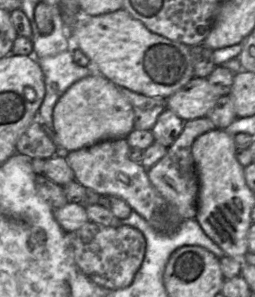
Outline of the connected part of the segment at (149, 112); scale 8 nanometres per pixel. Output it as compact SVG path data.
M119 87L121 93L128 99L134 111L134 129L151 130L159 115L167 109L166 99L148 97Z

